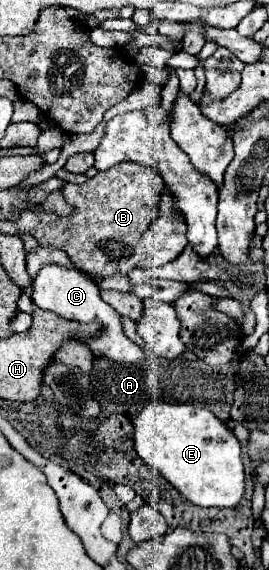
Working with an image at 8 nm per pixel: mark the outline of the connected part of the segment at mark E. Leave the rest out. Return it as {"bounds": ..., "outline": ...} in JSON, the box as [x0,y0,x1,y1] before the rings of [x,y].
{"bounds":[133,403,245,507],"outline":[[[149,403],[133,419],[133,447],[149,469],[163,475],[199,507],[235,507],[245,493],[241,445],[227,423],[195,405]]]}

